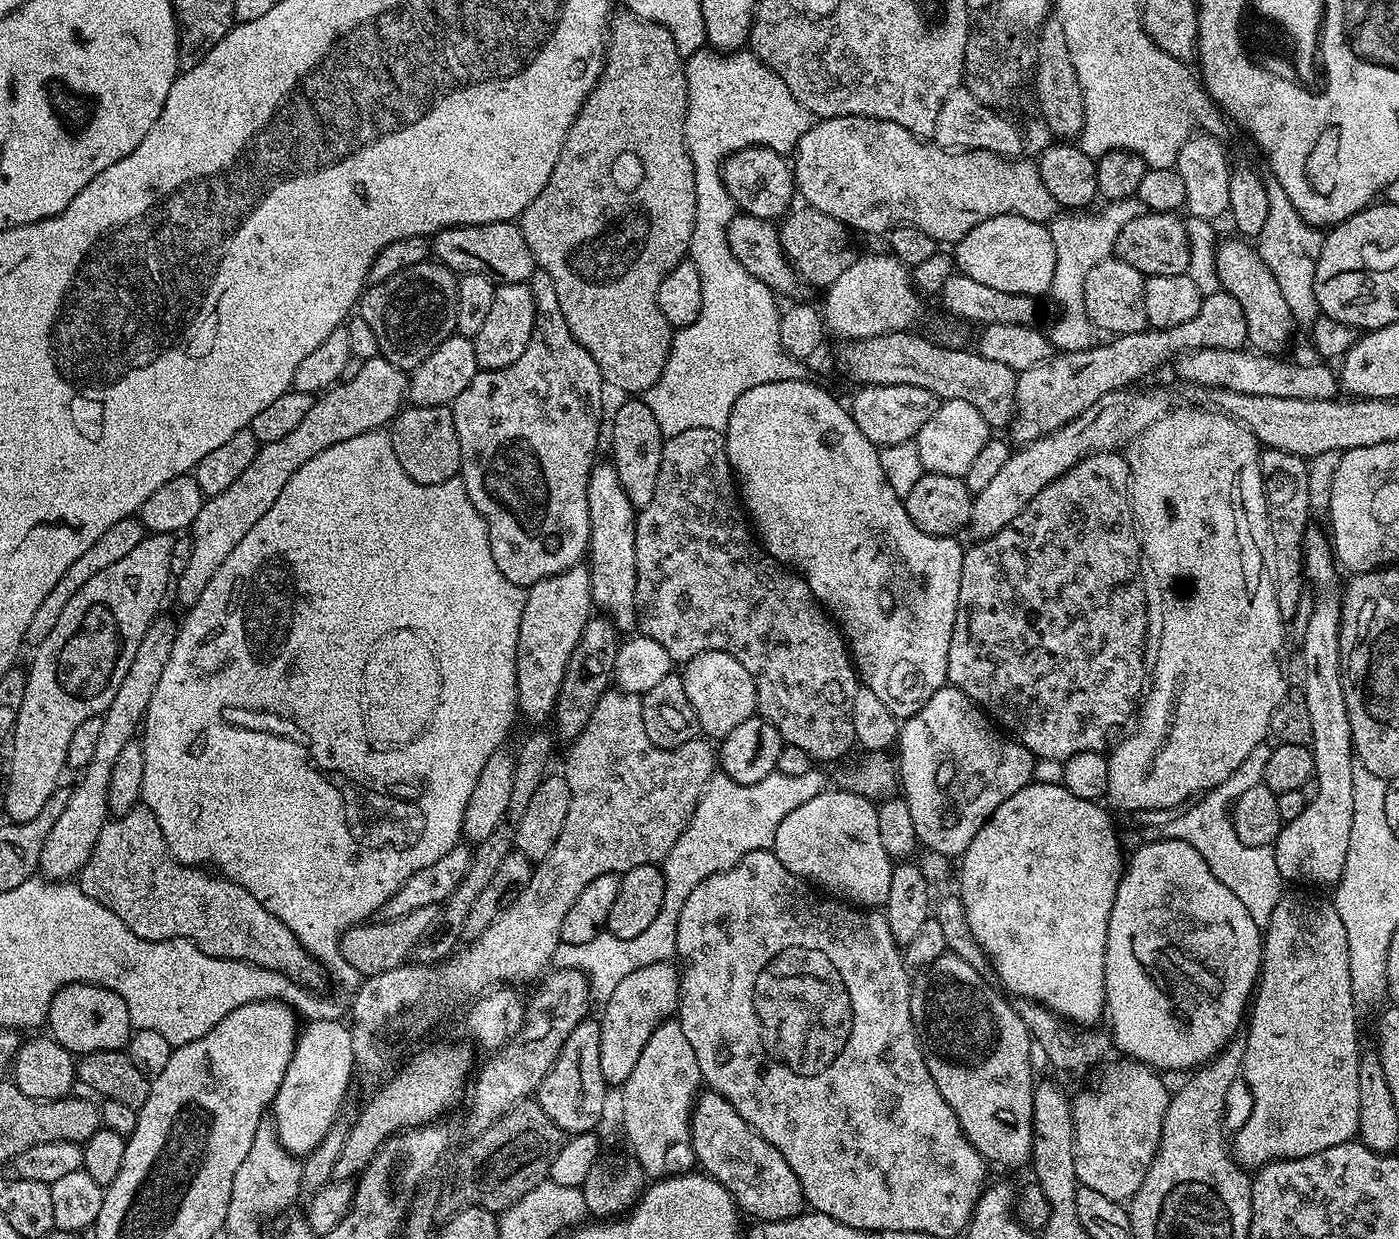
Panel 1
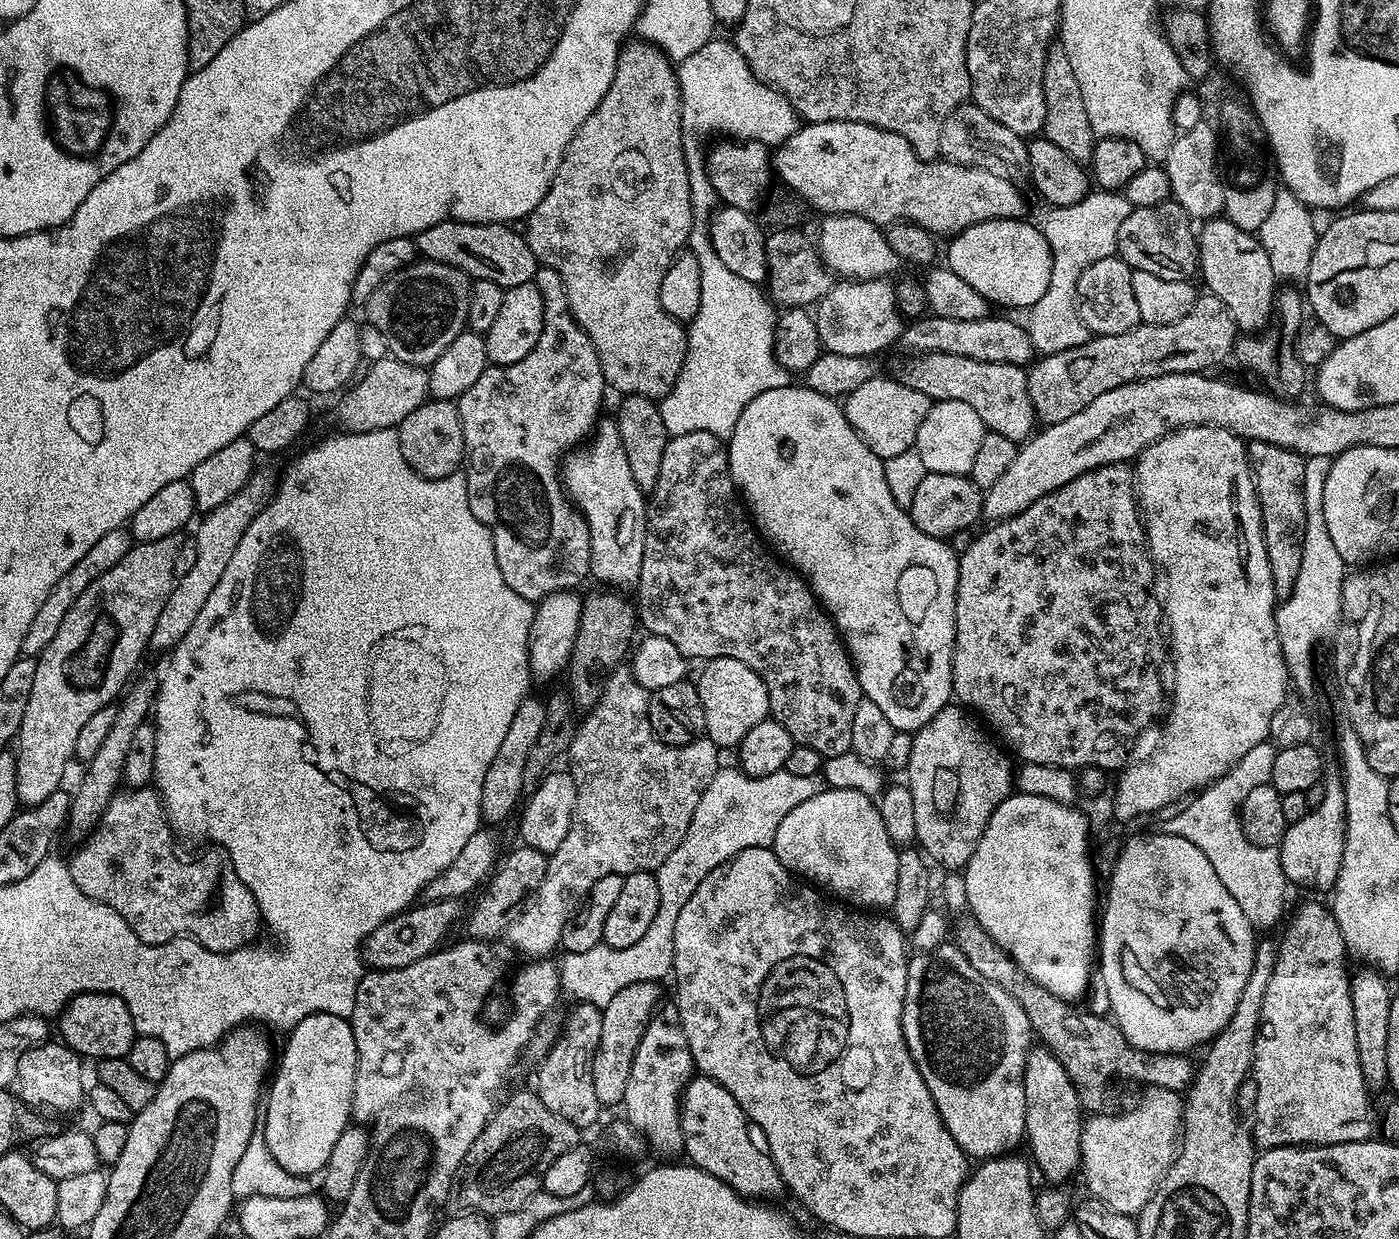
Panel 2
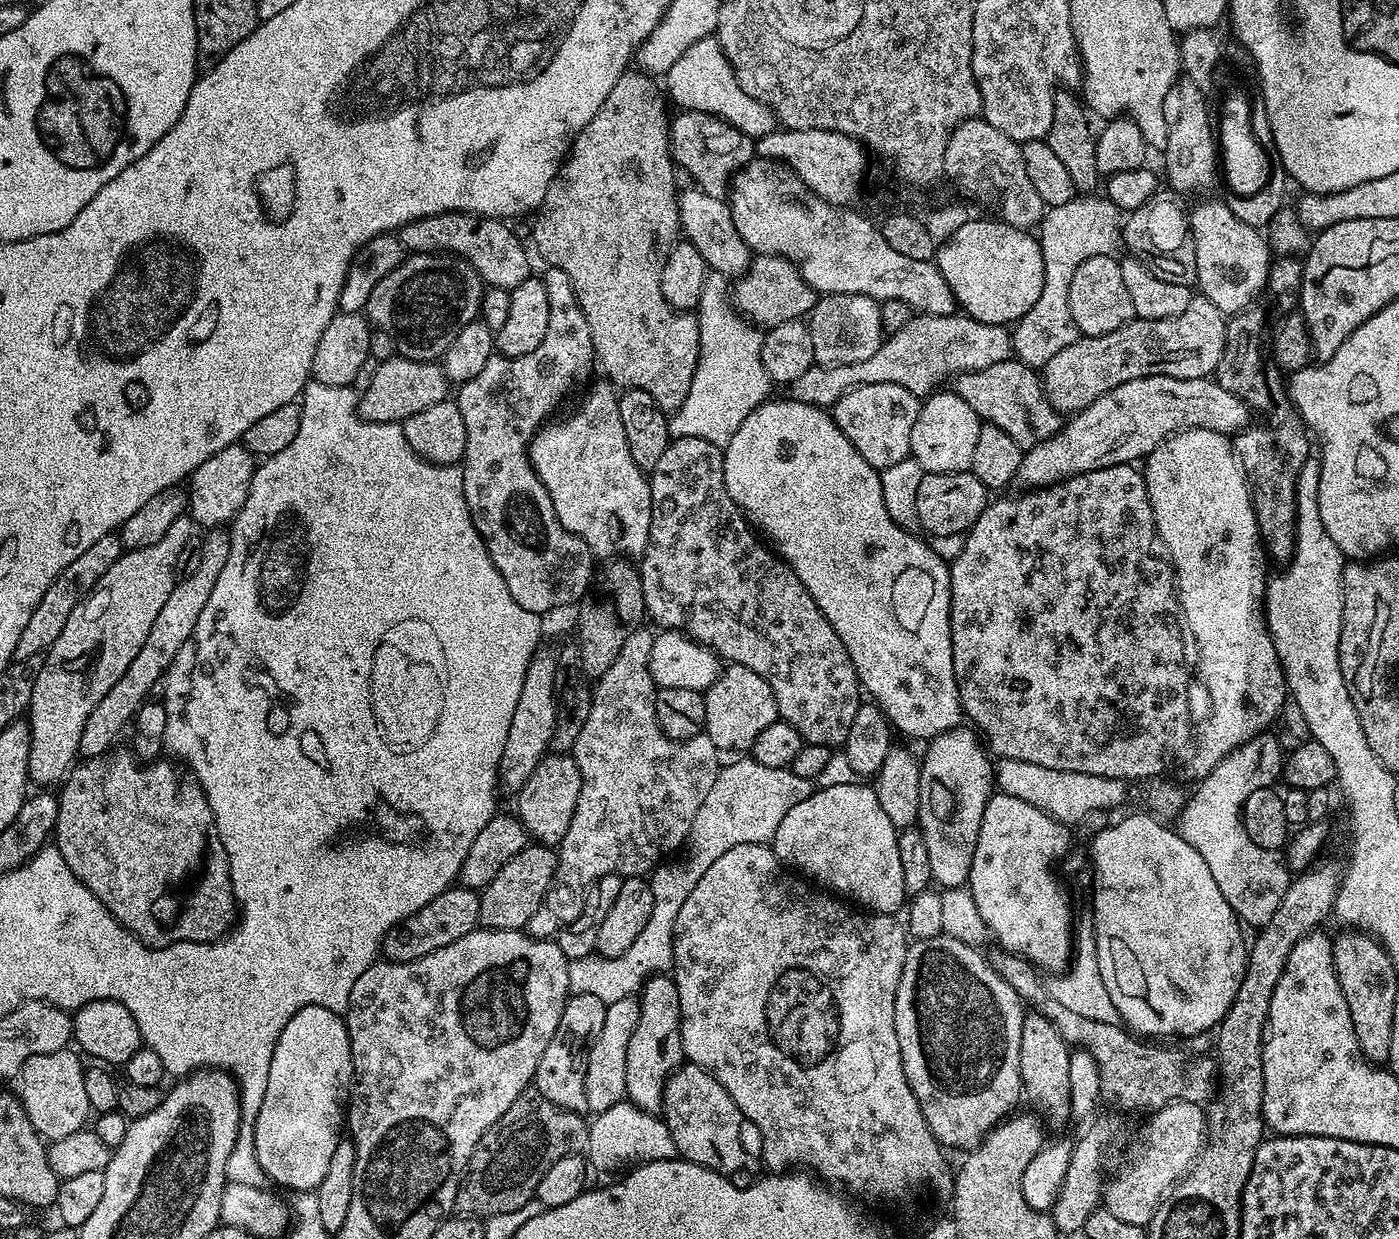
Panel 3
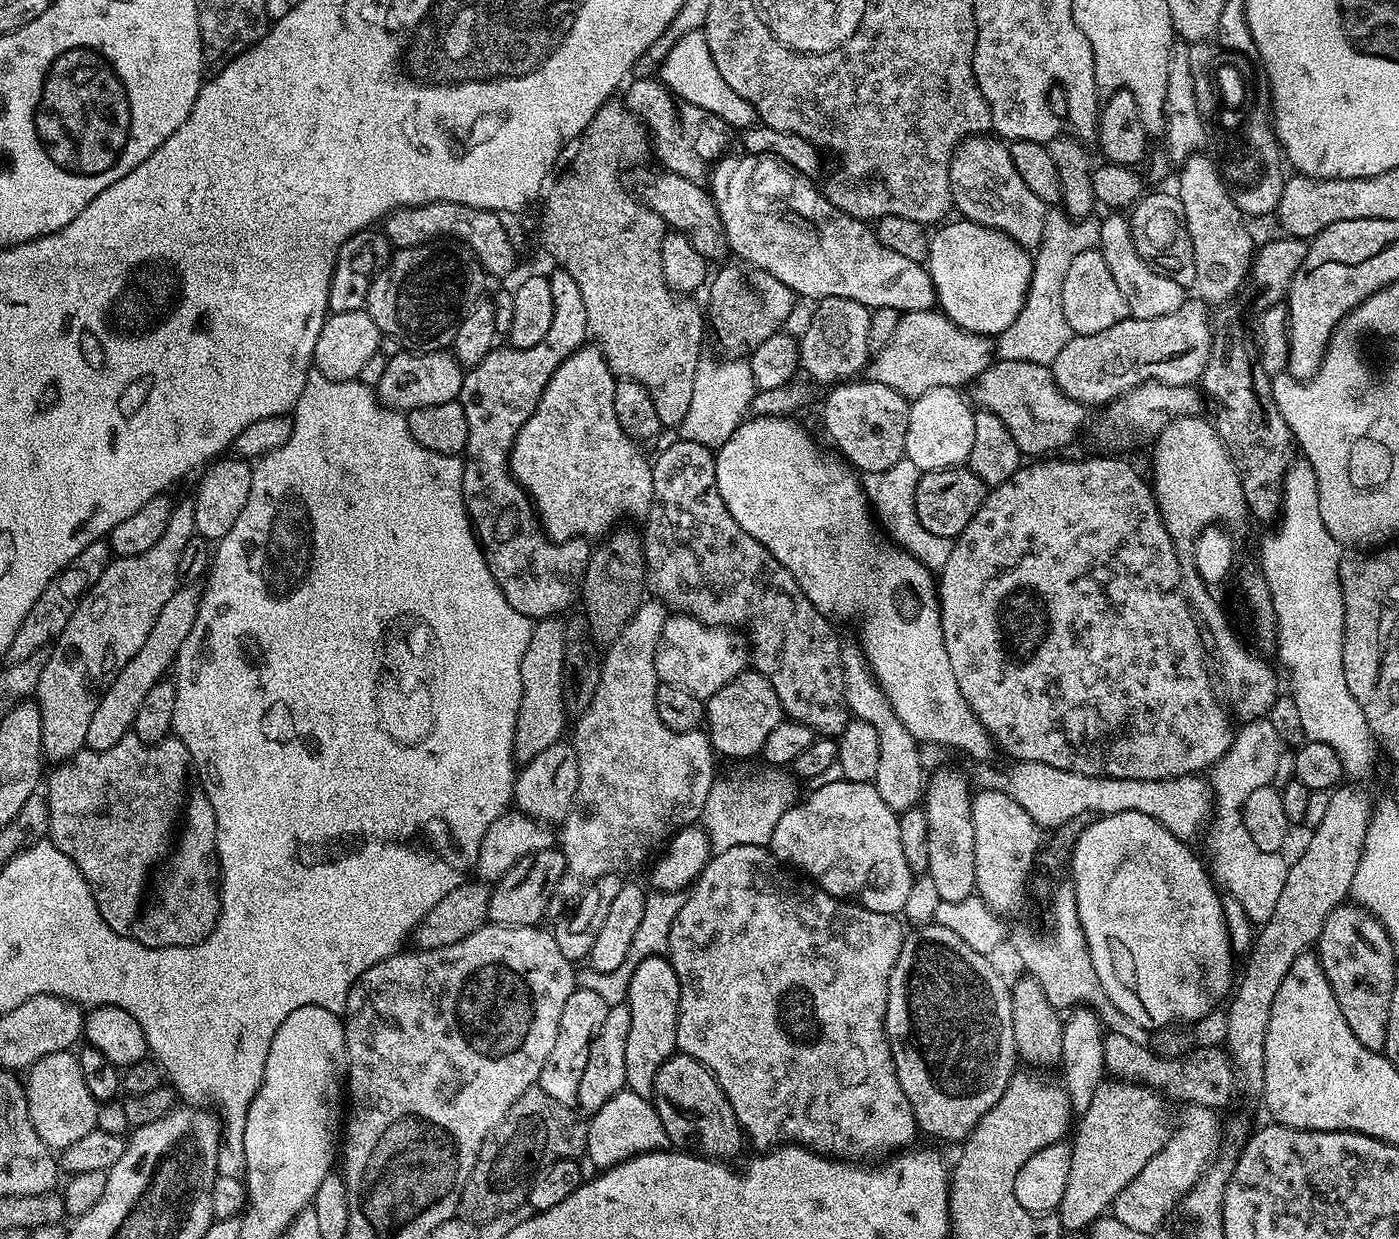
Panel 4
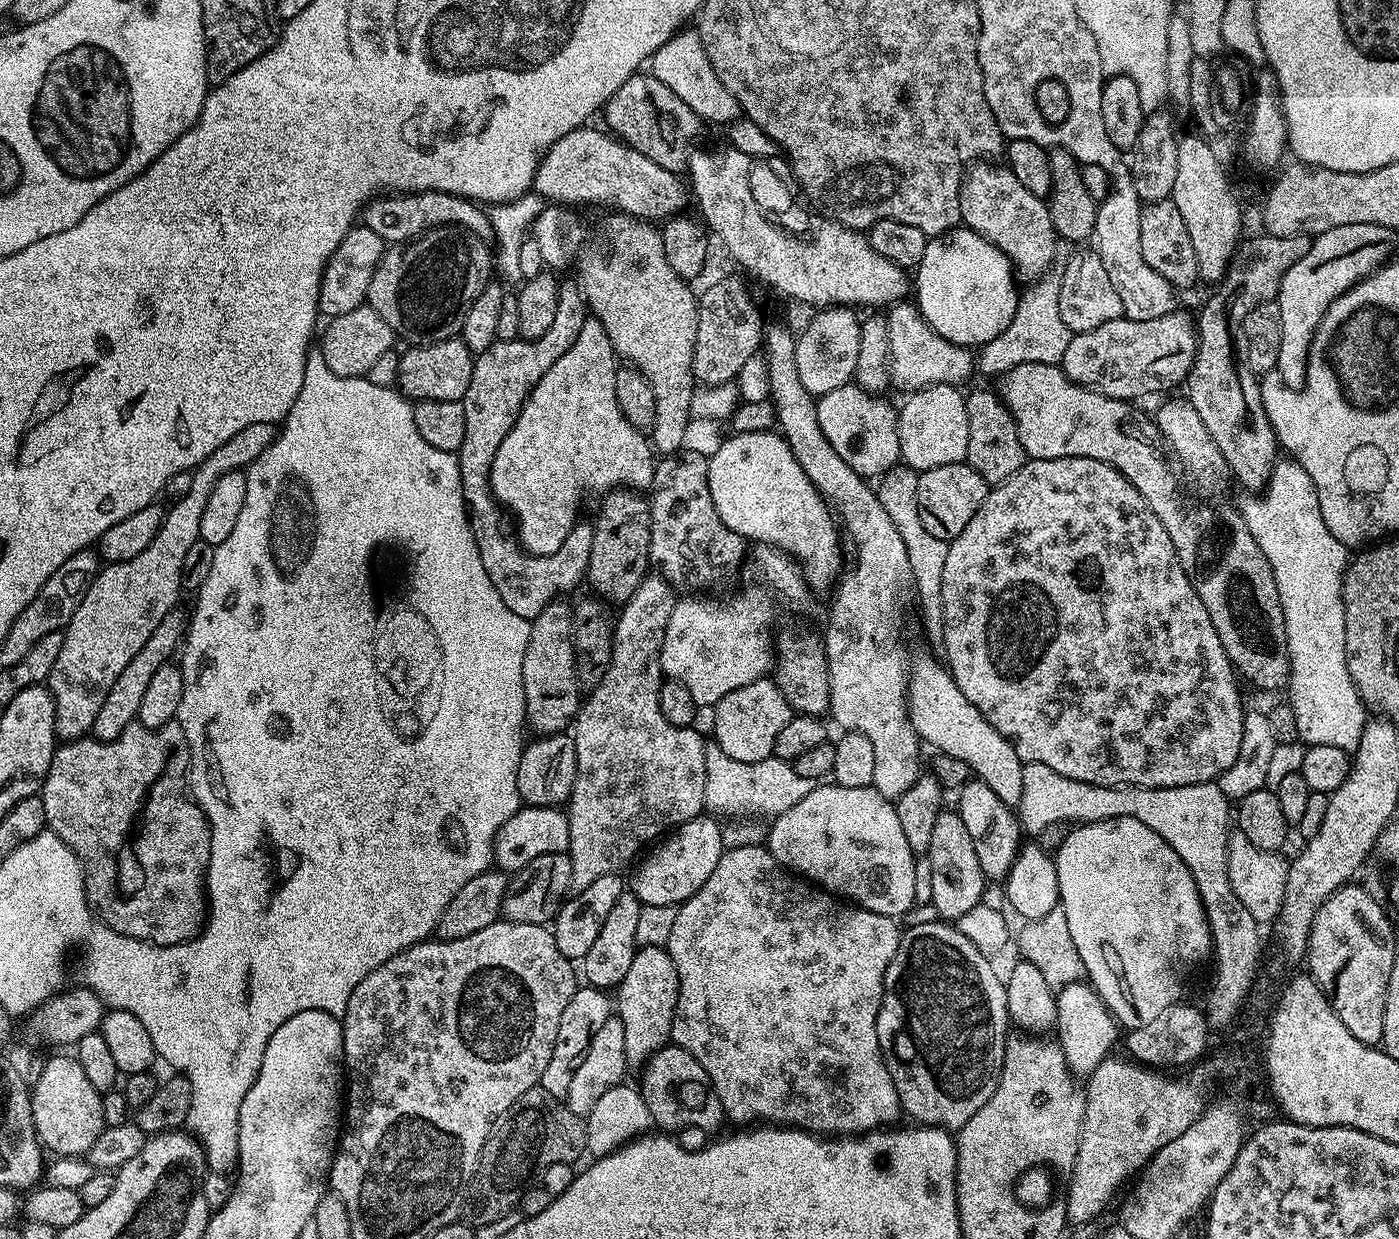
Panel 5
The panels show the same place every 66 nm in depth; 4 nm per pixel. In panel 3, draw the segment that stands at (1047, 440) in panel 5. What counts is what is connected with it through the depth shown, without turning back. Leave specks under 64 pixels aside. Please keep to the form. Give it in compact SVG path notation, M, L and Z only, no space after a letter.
M1020 359L998 362L994 366L986 366L986 370L962 372L955 377L954 384L956 396L962 398L962 402L966 402L983 423L1006 430L1021 450L1038 446L1038 442L1046 442L1046 438L1062 427L1061 413L1050 406L1044 396L1041 377Z

